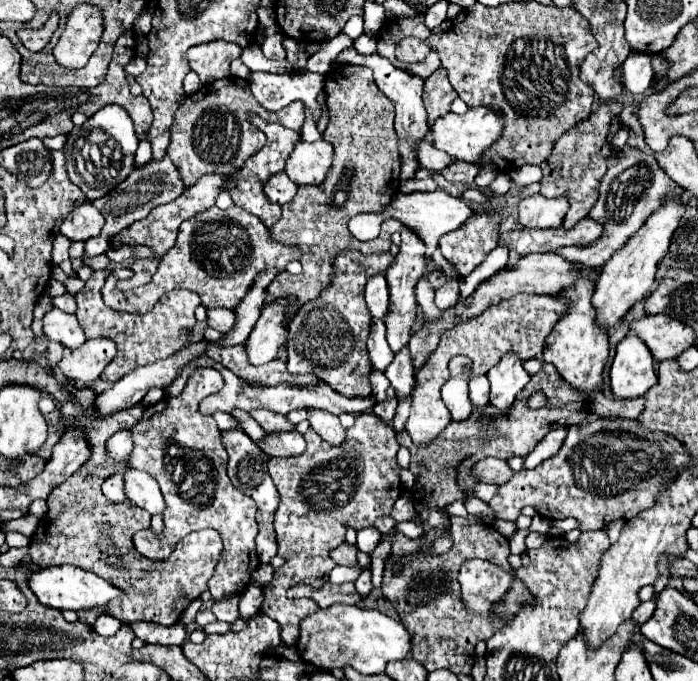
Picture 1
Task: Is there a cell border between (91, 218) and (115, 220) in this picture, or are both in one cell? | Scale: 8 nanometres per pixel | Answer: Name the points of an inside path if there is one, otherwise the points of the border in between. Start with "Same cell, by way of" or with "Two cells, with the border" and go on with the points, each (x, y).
Two cells, with the border (85, 243), (90, 238), (99, 236), (105, 224), (102, 213), (97, 208), (94, 208), (90, 201)

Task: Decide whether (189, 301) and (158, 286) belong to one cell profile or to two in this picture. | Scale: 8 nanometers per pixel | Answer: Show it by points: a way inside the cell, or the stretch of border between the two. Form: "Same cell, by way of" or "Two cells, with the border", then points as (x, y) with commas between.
Two cells, with the border (108, 307), (119, 313), (147, 314), (161, 297), (177, 289), (196, 292), (202, 299), (202, 305)

